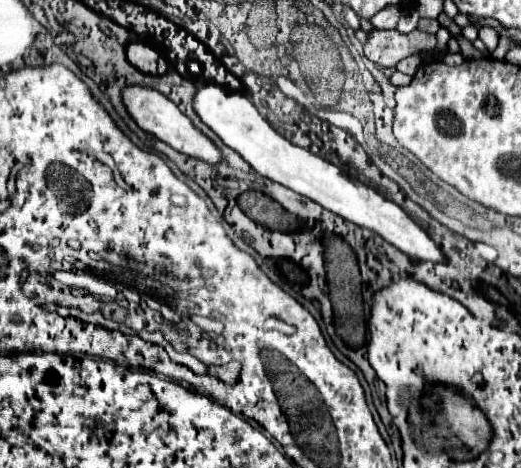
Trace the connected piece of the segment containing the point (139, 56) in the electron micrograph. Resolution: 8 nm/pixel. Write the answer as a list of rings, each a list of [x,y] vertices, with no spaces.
[[[129,42],[129,46],[125,46],[125,56],[127,56],[129,64],[133,64],[137,70],[141,70],[145,74],[161,76],[169,68],[167,60],[161,58],[161,54],[157,54],[157,50],[151,46],[145,46],[143,42]]]

